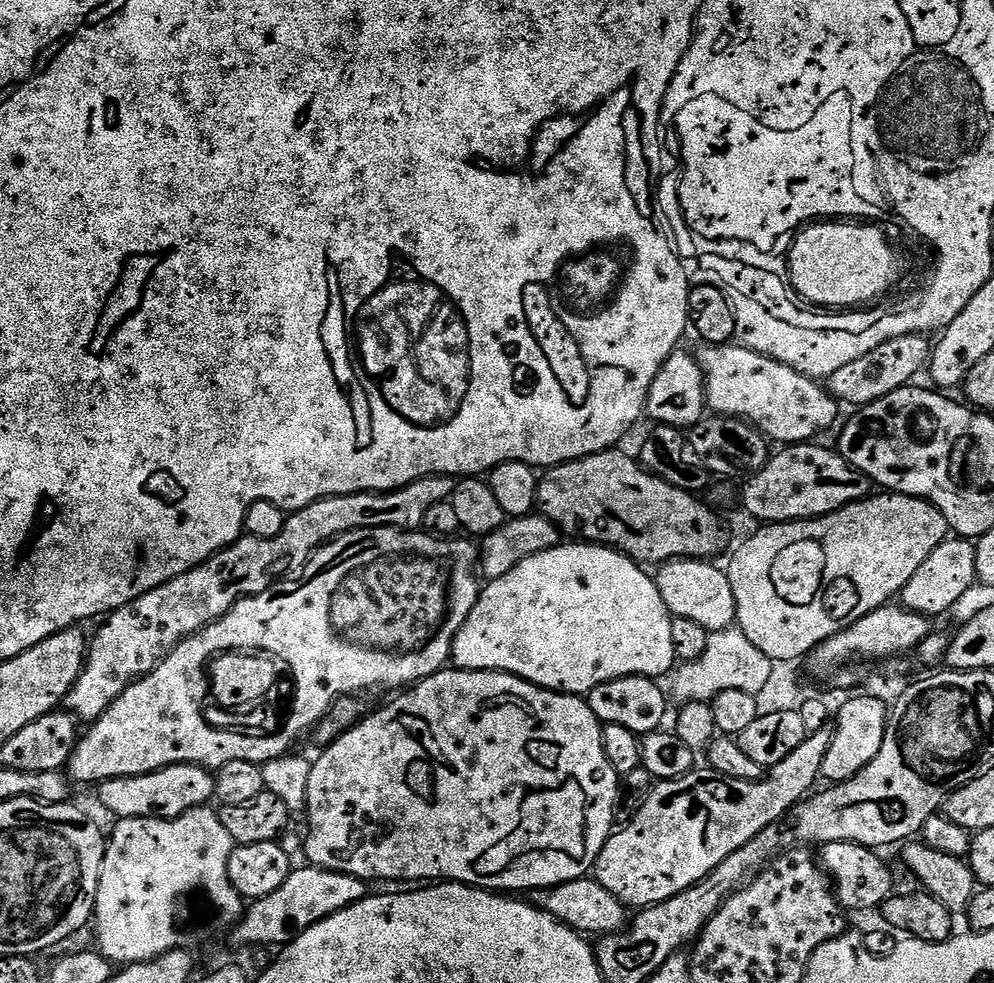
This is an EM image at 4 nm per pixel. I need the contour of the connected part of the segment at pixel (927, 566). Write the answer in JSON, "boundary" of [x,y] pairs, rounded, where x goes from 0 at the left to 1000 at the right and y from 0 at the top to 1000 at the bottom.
{"boundary":[[[955,547],[943,555],[924,580],[920,580],[920,588],[909,597],[907,614],[916,623],[941,629],[956,622],[983,594],[981,552],[974,547]]]}

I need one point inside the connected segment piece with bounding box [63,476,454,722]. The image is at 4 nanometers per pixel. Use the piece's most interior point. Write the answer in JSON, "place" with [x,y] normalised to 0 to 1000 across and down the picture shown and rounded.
{"place":[135,651]}

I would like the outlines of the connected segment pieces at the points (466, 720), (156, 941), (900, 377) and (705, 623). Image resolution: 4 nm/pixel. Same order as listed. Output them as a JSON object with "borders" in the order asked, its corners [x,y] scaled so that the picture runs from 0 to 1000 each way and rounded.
{"borders":[[[[444,682],[438,684],[436,688],[430,688],[423,695],[413,697],[409,702],[403,703],[399,712],[391,714],[387,720],[379,722],[375,728],[367,727],[361,737],[351,741],[342,749],[339,749],[333,757],[325,762],[326,766],[322,770],[317,770],[314,786],[312,787],[312,800],[310,801],[310,821],[308,831],[310,830],[310,846],[305,851],[306,864],[305,870],[310,871],[309,878],[320,883],[330,883],[333,887],[347,887],[353,891],[359,891],[361,895],[375,897],[374,895],[423,895],[419,897],[458,897],[461,899],[473,899],[476,903],[490,903],[498,905],[504,909],[527,909],[532,905],[541,903],[552,903],[561,901],[565,897],[574,895],[587,895],[599,884],[600,874],[610,861],[613,850],[618,845],[618,839],[622,834],[622,826],[573,826],[569,824],[569,818],[573,820],[622,820],[626,814],[626,790],[614,779],[610,771],[608,762],[608,742],[602,729],[599,728],[598,722],[592,716],[591,711],[584,706],[572,706],[569,704],[555,704],[551,700],[542,700],[532,692],[522,692],[519,688],[514,688],[511,684],[469,684],[466,682]]],[[[212,821],[196,822],[187,828],[183,828],[174,834],[156,834],[155,832],[127,832],[126,834],[118,833],[117,843],[111,846],[111,854],[108,856],[105,865],[105,876],[101,886],[101,900],[97,910],[97,926],[95,929],[95,944],[97,940],[97,956],[99,967],[107,976],[113,978],[117,983],[128,983],[130,981],[143,981],[148,977],[159,976],[168,968],[180,968],[182,966],[198,966],[204,960],[209,960],[212,956],[217,956],[220,952],[225,952],[234,947],[237,941],[245,935],[247,927],[247,917],[244,911],[235,905],[231,897],[231,869],[233,868],[235,857],[223,840],[220,829],[216,825],[212,826]]],[[[925,340],[904,342],[898,346],[887,348],[875,360],[847,372],[847,376],[839,376],[839,380],[831,384],[831,394],[836,403],[850,412],[868,413],[883,405],[891,405],[891,401],[899,401],[899,397],[914,394],[918,387],[926,377],[933,375],[936,370],[939,351]]],[[[689,568],[672,570],[663,575],[658,589],[662,596],[662,604],[666,604],[666,612],[670,612],[672,622],[679,629],[694,629],[694,633],[702,633],[713,645],[725,643],[740,635],[740,613],[738,612],[738,596],[734,596],[734,588],[727,577],[720,572],[708,568]]]]}

